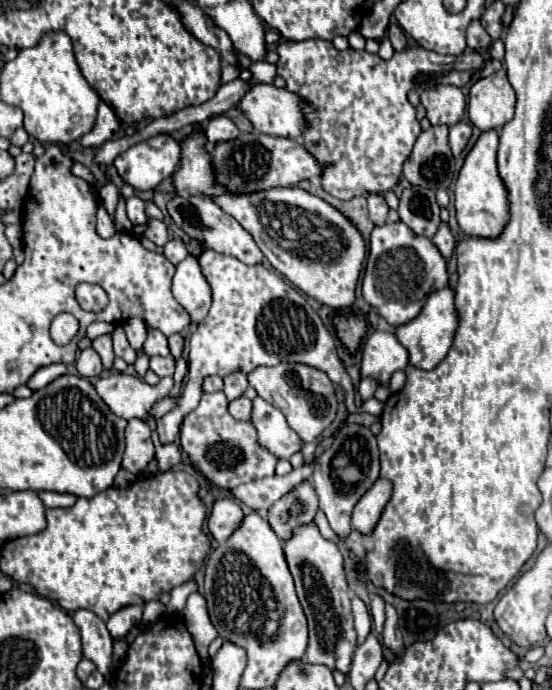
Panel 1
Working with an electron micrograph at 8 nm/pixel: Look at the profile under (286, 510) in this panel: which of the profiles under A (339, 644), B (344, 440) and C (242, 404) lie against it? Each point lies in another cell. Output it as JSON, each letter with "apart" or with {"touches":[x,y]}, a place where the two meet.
{"A":{"touches":[295,528]},"B":{"touches":[316,493]},"C":"apart"}

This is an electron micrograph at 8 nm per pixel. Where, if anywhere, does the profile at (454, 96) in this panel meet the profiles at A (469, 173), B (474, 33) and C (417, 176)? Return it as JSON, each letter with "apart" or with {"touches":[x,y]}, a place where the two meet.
{"A":"apart","B":"apart","C":{"touches":[441,124]}}

